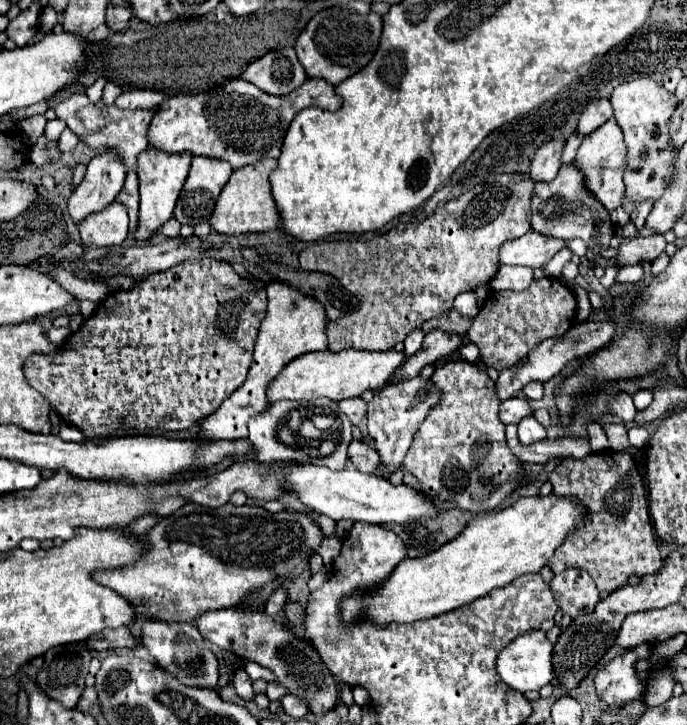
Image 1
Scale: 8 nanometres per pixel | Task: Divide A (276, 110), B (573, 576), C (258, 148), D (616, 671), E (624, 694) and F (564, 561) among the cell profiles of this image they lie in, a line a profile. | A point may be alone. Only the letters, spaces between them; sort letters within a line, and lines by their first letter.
A C
B
D E
F

